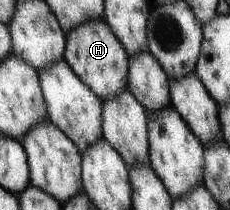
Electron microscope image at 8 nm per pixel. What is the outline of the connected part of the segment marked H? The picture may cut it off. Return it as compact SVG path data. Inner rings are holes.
M89 20L66 32L65 60L100 98L113 100L128 88L130 55L113 30L103 20Z

